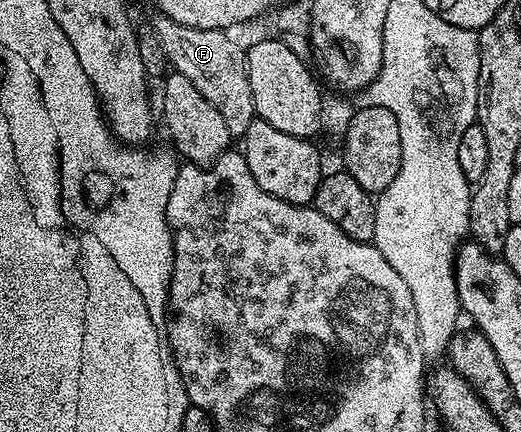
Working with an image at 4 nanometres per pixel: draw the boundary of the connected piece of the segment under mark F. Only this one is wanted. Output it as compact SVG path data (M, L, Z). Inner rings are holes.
M155 17L154 34L158 37L158 46L162 54L171 62L173 69L192 80L200 96L220 112L231 139L241 139L248 132L248 124L255 120L254 101L252 100L252 84L248 80L246 67L246 50L238 47L230 39L225 30L205 30L204 28L188 28L184 24L176 24L176 20Z

